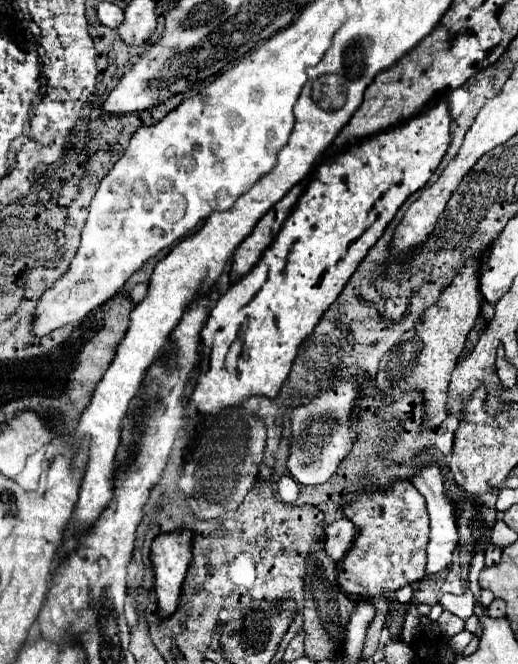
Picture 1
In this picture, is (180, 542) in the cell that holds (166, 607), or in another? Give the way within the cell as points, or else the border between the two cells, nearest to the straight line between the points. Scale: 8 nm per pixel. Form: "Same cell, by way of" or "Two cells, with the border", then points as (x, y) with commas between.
Same cell, by way of (177, 573)

